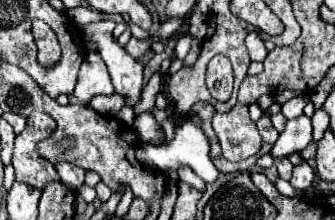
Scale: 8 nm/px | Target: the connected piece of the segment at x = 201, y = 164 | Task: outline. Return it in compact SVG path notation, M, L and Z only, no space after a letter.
M183 117L175 123L175 135L169 143L161 143L161 145L151 145L151 143L141 143L141 147L137 149L137 159L143 161L145 165L149 165L151 169L159 169L159 171L167 171L167 169L181 169L181 167L189 167L193 169L205 183L213 183L219 179L219 169L213 165L211 155L209 155L209 139L203 133L203 129L199 125L195 125L189 117Z

